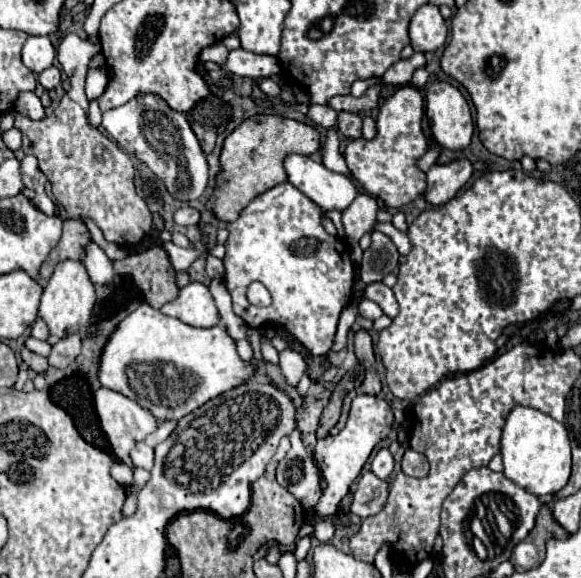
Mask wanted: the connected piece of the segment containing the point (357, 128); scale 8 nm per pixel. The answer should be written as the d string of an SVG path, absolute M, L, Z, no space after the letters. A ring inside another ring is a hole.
M340 111L338 113L338 131L348 139L360 137L362 135L362 119L360 119L360 115Z

